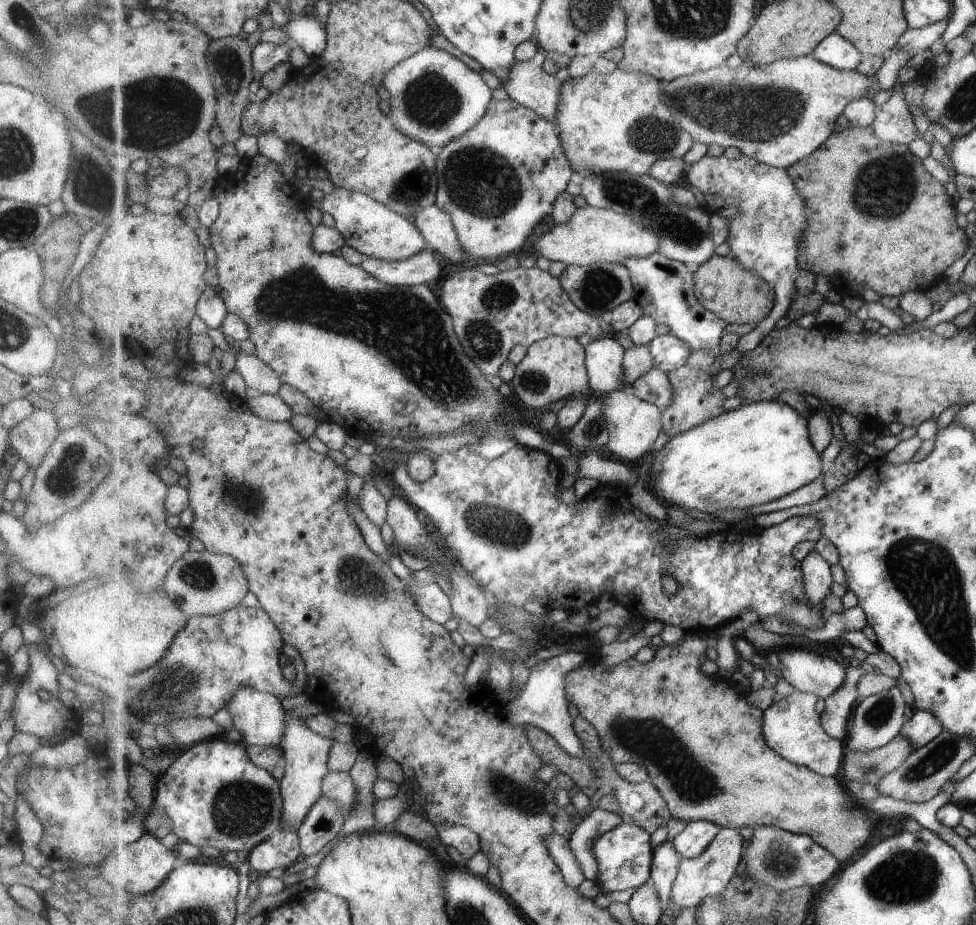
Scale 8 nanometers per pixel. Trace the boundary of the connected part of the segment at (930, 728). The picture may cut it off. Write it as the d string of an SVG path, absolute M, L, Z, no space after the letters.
M915 709L914 715L903 726L901 734L919 749L936 740L944 731L945 728L937 716Z

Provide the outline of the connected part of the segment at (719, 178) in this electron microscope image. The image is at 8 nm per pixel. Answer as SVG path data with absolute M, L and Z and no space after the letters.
M705 156L699 163L693 164L693 168L688 168L687 179L691 186L697 187L704 195L706 201L706 212L713 216L719 214L725 220L729 220L729 238L727 243L730 246L730 258L737 258L739 264L743 264L743 268L751 270L753 274L761 276L767 280L775 288L776 304L770 316L765 318L764 323L761 323L750 332L740 338L738 342L739 350L745 352L752 351L757 348L770 332L775 330L775 322L779 322L781 318L787 316L791 302L795 298L797 282L797 272L802 268L802 251L804 235L809 228L809 206L805 202L805 198L799 194L794 179L791 178L790 172L785 168L777 168L769 166L765 163L757 162L755 159L748 157L739 157L735 160L729 160L727 156Z

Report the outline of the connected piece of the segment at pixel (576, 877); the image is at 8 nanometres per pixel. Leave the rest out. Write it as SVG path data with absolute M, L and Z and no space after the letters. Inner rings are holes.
M556 831L551 834L545 834L547 836L547 848L551 852L555 862L558 864L561 874L565 878L565 882L573 888L577 888L585 882L586 877L583 874L583 868L577 860L577 856L573 854L573 845L571 839L565 838Z

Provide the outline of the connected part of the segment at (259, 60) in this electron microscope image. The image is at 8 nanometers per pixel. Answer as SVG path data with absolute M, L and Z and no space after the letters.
M287 42L287 44L258 43L252 50L255 78L261 79L273 68L281 66L285 62L290 62L290 53L293 49L295 49L295 44L290 42Z

